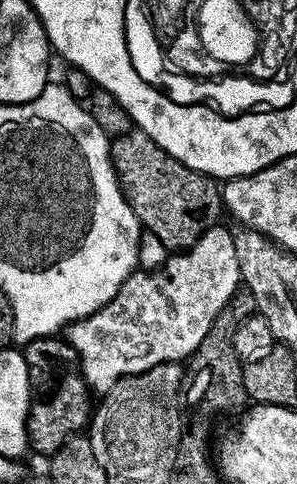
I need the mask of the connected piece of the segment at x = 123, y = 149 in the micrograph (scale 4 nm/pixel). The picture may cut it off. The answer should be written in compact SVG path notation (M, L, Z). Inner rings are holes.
M134 129L126 135L116 136L112 140L109 148L109 156L113 158L113 168L117 174L117 179L121 182L121 192L125 194L125 200L131 205L135 217L141 223L142 228L151 233L155 233L160 241L170 252L181 253L195 245L207 229L218 226L220 215L223 215L223 191L218 180L199 173L171 157L147 133L139 129Z

